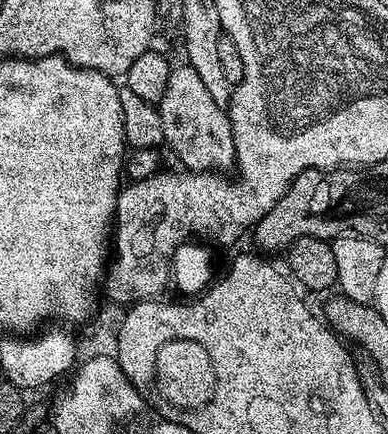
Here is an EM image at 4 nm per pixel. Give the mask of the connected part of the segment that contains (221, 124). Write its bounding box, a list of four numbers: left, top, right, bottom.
[157,62,235,172]

